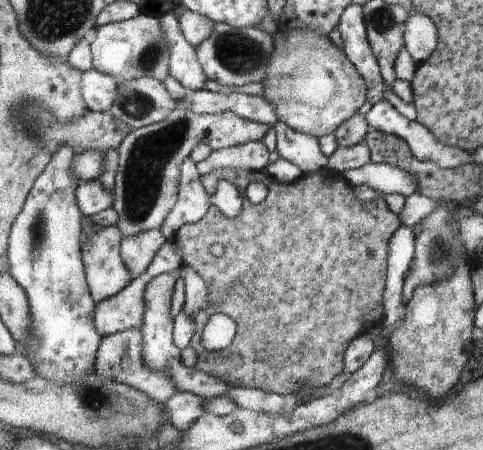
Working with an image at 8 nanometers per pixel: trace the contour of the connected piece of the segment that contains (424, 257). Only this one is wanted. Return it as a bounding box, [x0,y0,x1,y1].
[402,201,466,306]

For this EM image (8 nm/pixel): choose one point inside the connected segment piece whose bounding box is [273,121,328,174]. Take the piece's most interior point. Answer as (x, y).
(303, 151)

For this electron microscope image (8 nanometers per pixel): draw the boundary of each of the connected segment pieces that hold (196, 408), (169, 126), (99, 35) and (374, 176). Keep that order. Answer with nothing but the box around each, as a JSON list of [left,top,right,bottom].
[[164,391,203,431],[113,110,270,239],[89,14,170,85],[341,163,417,198]]

